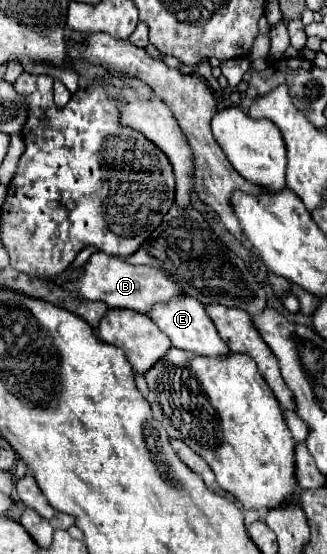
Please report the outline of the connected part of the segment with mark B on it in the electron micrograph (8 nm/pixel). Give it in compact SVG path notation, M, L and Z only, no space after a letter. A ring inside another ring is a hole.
M92 253L84 267L78 271L78 277L64 281L66 291L74 291L90 301L104 301L108 307L124 307L140 313L148 313L154 303L162 303L180 293L176 283L172 283L166 275L160 275L156 267L146 265L130 265L120 257L112 257L106 253Z

